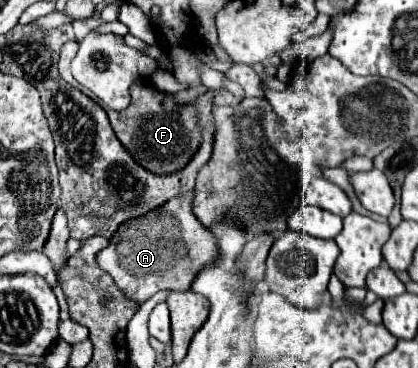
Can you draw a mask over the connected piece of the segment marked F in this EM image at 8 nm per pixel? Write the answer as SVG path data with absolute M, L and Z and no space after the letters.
M143 77L131 85L131 105L127 109L105 109L105 113L121 145L131 153L131 157L135 157L135 161L139 161L139 165L145 165L145 169L155 175L171 175L177 173L177 169L183 169L183 165L187 165L187 161L191 161L199 151L203 141L193 101L179 103L173 95L155 89L149 79Z

